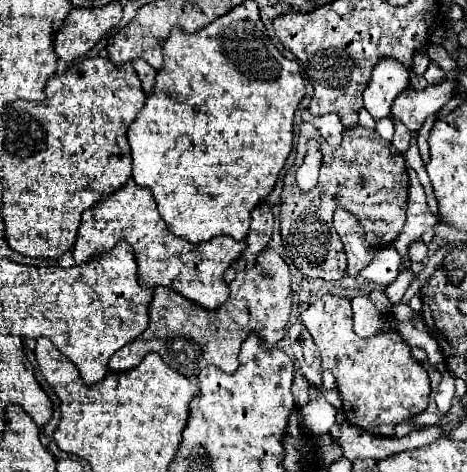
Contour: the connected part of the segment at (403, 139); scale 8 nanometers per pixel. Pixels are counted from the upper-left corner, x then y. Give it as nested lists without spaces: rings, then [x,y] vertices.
[[[393,120],[395,125],[395,134],[393,137],[393,146],[403,154],[407,148],[409,148],[409,140],[411,140],[411,132],[408,132],[405,127],[402,126],[398,121]]]

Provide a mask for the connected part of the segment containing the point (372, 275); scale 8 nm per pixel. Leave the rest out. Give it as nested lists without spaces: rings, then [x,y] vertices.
[[[389,246],[389,248],[381,248],[375,254],[375,260],[371,260],[363,270],[361,276],[369,282],[375,282],[379,286],[389,286],[397,280],[399,276],[399,266],[401,266],[401,256],[399,252]]]

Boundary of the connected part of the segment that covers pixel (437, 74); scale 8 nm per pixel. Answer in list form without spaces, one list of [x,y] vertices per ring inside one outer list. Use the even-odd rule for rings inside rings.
[[[431,61],[423,76],[429,85],[437,85],[446,80],[443,70],[434,61]]]

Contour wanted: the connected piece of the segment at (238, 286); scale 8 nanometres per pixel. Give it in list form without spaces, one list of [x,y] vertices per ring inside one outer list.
[[[263,250],[251,270],[237,272],[229,268],[225,280],[231,294],[217,310],[205,310],[165,286],[155,288],[149,304],[149,328],[131,344],[117,350],[109,360],[109,368],[115,372],[131,370],[141,364],[145,354],[157,352],[165,364],[193,380],[207,366],[235,372],[241,342],[249,334],[259,336],[265,348],[275,348],[283,340],[291,316],[291,272],[285,260],[273,250]]]

